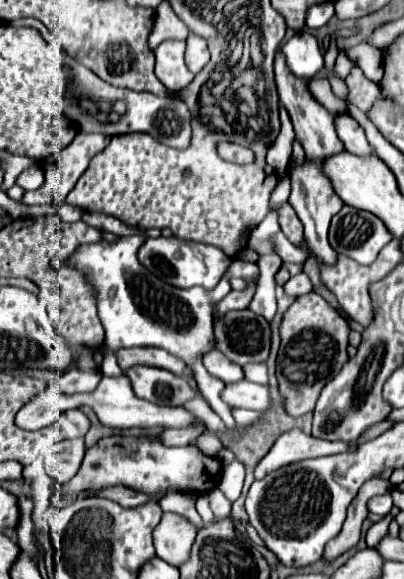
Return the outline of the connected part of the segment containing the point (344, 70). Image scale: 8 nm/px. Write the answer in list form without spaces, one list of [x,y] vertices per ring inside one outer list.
[[[338,50],[338,60],[336,60],[336,72],[340,78],[346,78],[350,74],[350,70],[356,66],[356,62],[348,56],[348,50]]]

